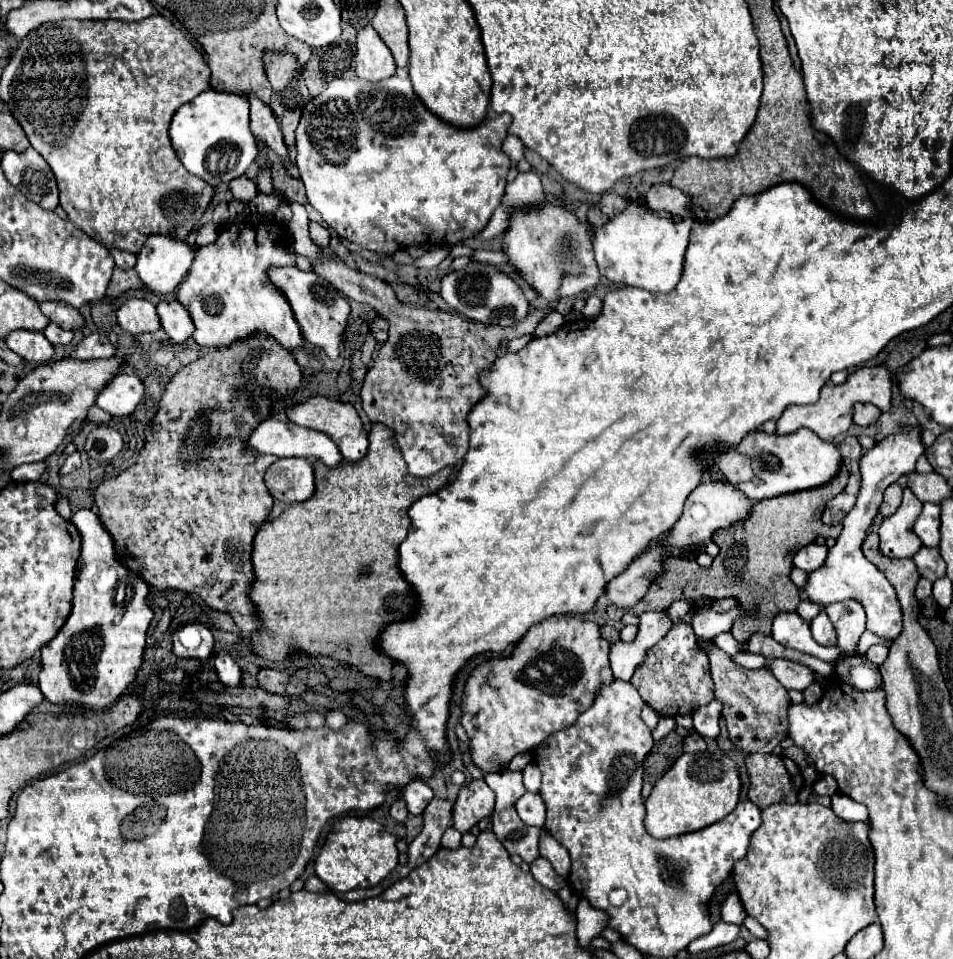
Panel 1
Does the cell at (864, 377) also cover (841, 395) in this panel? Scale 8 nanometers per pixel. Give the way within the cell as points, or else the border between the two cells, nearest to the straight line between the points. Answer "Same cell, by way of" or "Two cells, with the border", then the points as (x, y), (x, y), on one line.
Same cell, by way of (854, 381)

